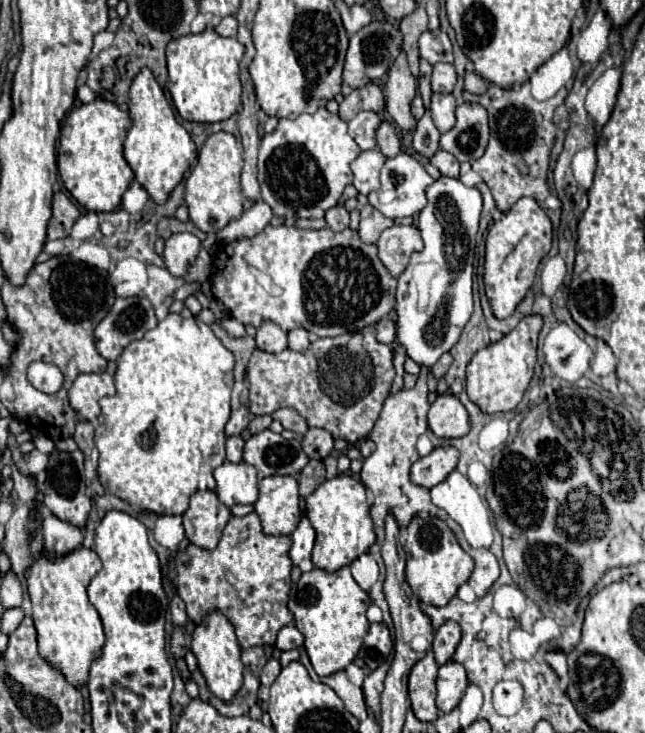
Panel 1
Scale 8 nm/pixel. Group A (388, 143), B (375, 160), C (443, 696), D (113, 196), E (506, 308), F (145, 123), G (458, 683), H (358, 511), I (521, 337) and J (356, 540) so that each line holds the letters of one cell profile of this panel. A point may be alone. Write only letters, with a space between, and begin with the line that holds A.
A
B
C G
D
E
F
H J
I

